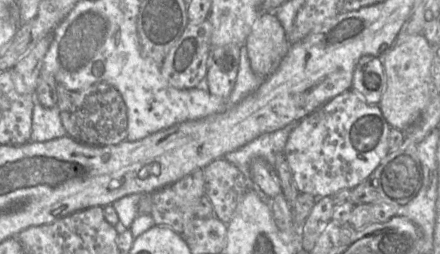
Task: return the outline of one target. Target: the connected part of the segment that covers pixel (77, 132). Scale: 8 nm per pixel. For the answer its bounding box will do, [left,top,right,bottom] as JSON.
[57,82,128,146]

